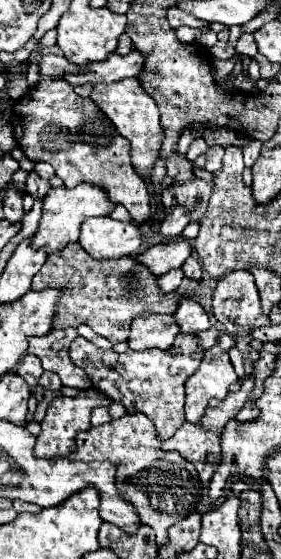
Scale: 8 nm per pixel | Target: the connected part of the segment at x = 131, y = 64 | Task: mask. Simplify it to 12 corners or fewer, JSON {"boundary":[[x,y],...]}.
{"boundary":[[140,51],[110,55],[84,75],[64,75],[72,85],[116,83],[144,71]]}

